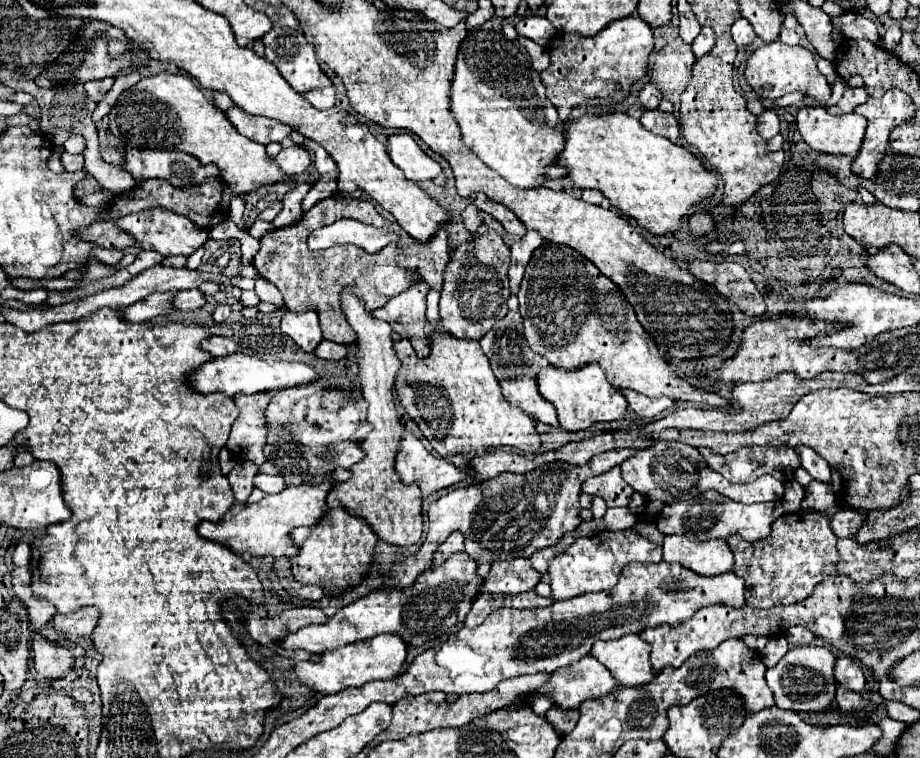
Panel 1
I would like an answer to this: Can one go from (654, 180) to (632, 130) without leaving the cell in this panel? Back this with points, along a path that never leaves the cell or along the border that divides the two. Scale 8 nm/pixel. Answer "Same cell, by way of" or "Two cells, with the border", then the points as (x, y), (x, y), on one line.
Same cell, by way of (643, 161)

